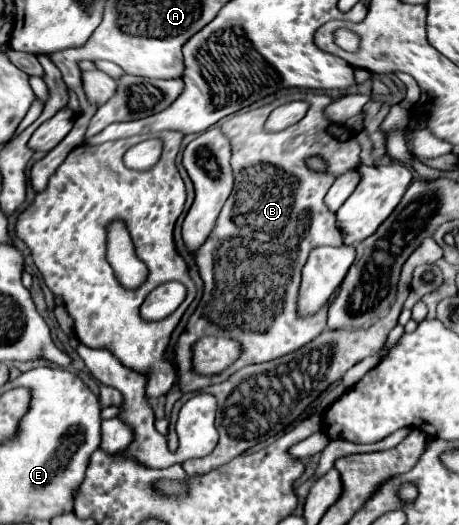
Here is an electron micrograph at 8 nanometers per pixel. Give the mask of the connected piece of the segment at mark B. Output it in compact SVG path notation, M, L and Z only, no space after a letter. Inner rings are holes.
M289 94L261 108L235 114L221 124L221 130L231 140L235 188L221 208L209 238L197 250L197 266L205 282L205 292L175 346L175 358L181 368L179 386L183 392L197 392L209 384L223 382L243 366L269 362L295 352L327 328L325 314L340 286L317 314L301 318L297 314L301 268L315 246L343 246L335 214L325 206L323 198L335 176L361 164L361 146L355 134L339 124L335 128L325 118L323 110L329 102L331 98L327 94ZM291 100L307 100L311 104L305 122L297 122L277 134L267 132L265 120L271 110ZM315 154L327 160L329 170L325 174L315 174L305 166L305 158ZM205 336L223 336L241 344L241 356L221 374L203 376L193 368L193 346Z

